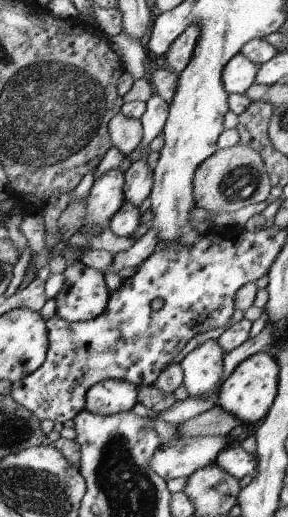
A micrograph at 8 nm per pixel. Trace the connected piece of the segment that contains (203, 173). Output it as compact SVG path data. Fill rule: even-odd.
M242 144L216 149L215 152L212 152L211 156L203 160L195 169L191 184L191 194L193 194L195 208L203 208L212 213L233 212L239 210L239 208L255 204L255 202L266 200L269 198L269 189L271 187L263 162L261 162L257 152Z

